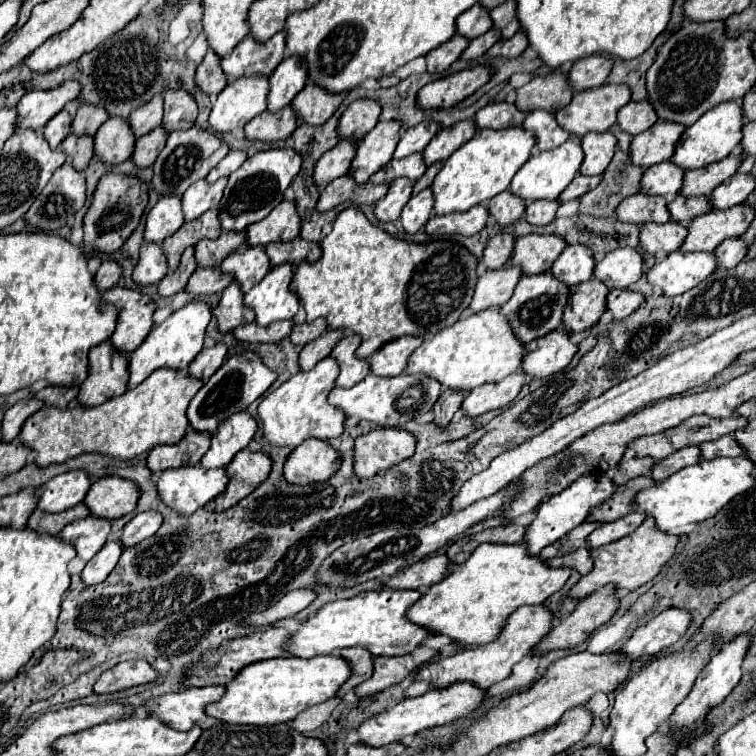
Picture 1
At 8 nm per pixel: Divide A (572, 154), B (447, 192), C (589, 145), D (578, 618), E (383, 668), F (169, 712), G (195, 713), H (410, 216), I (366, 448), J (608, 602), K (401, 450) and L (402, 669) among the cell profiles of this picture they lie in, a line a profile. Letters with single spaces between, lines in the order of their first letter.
A
B
C
D J
E L
F G
H
I K

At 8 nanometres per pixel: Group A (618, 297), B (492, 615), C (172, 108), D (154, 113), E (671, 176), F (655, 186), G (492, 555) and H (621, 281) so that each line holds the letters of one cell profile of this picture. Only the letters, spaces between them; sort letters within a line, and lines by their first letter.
A
B G
C
D
E F
H

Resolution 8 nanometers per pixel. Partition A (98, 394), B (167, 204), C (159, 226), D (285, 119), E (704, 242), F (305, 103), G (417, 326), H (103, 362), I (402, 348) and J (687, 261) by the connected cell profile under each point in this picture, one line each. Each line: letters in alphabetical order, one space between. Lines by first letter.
A H
B C
D
E
F
G
I
J

